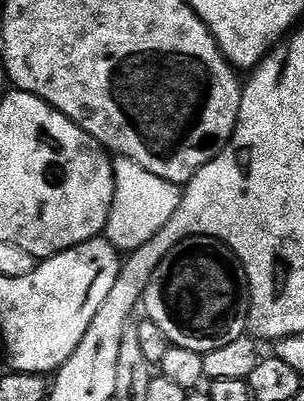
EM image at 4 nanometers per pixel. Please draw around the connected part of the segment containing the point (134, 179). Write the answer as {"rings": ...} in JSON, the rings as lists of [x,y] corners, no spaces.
{"rings":[[[116,156],[113,164],[115,194],[111,213],[107,217],[105,237],[120,251],[139,249],[153,240],[161,231],[161,227],[169,223],[169,219],[173,219],[183,198],[183,189],[153,175],[153,171],[145,171],[145,167],[133,163],[133,159]]]}

